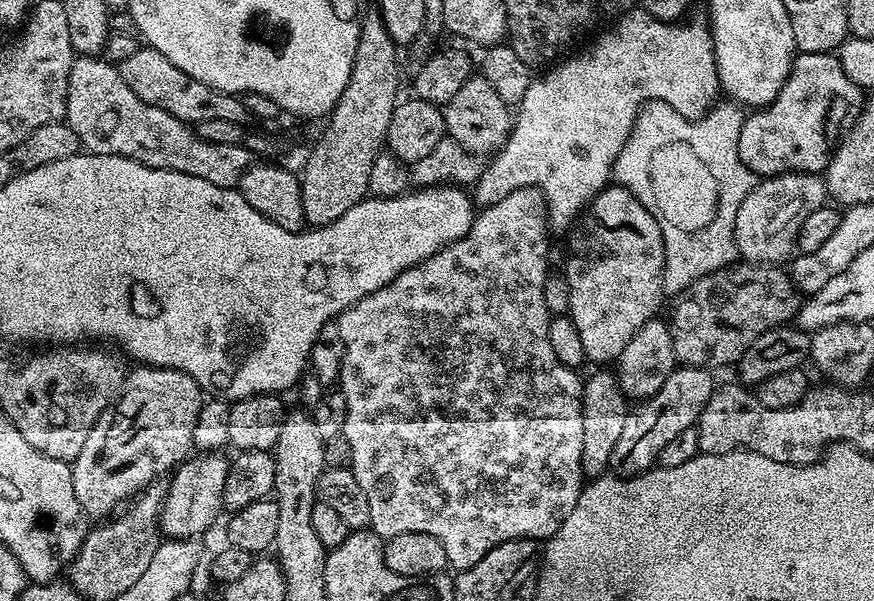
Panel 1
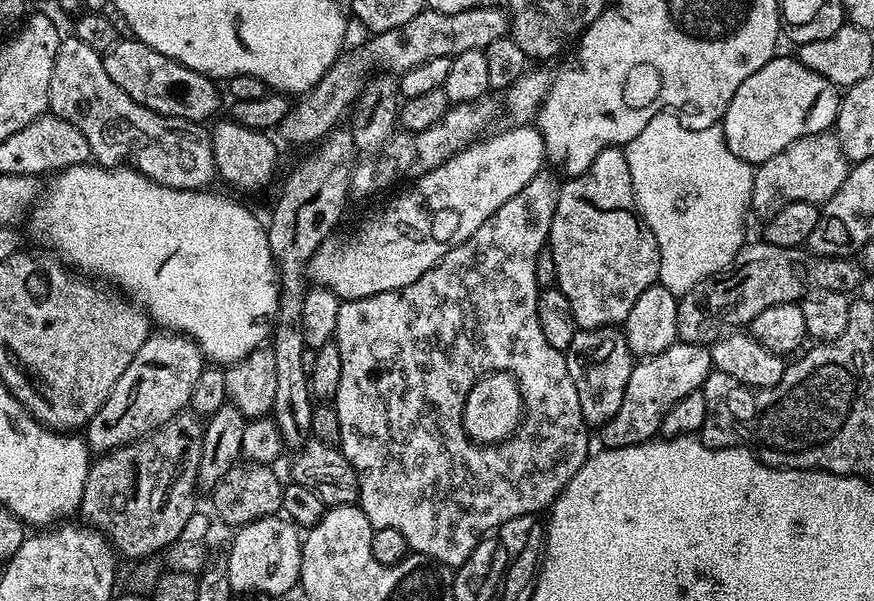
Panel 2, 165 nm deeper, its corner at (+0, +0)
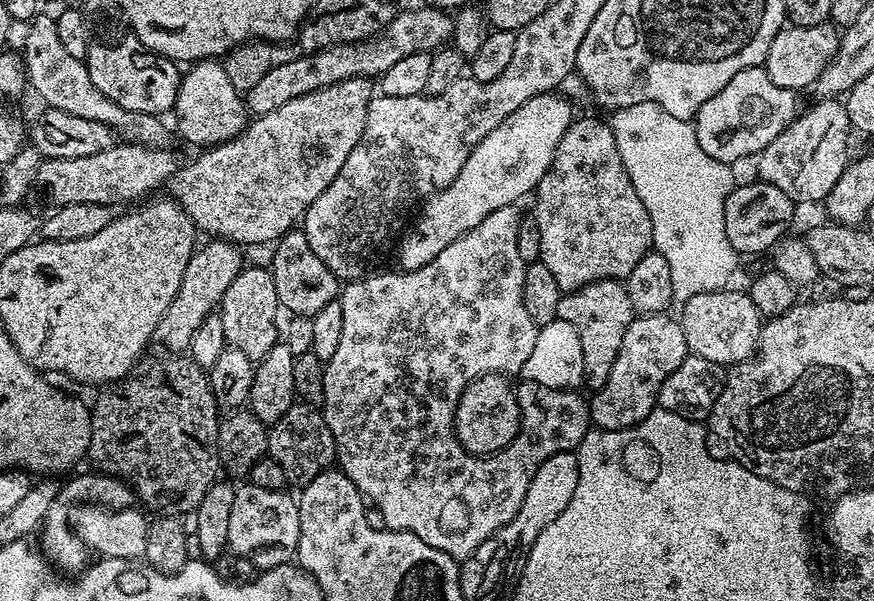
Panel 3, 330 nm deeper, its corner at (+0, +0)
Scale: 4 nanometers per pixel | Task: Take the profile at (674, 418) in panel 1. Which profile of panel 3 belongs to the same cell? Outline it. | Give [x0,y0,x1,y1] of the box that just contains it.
[588,314,689,430]

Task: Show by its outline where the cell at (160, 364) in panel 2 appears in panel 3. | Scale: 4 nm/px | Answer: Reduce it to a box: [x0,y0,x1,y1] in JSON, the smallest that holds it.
[155,238,246,354]

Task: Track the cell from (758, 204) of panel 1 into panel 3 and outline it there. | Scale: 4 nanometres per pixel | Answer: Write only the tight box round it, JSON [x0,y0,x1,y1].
[758,98,852,204]

